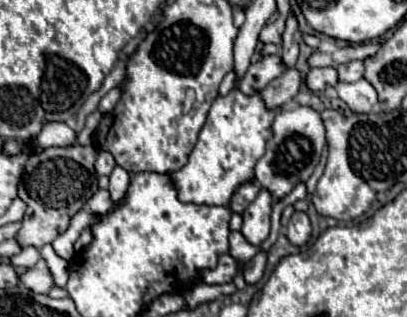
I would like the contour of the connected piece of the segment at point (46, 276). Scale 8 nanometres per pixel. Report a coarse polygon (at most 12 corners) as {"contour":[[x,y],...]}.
{"contour":[[45,259],[21,275],[21,285],[49,293],[53,277]]}

